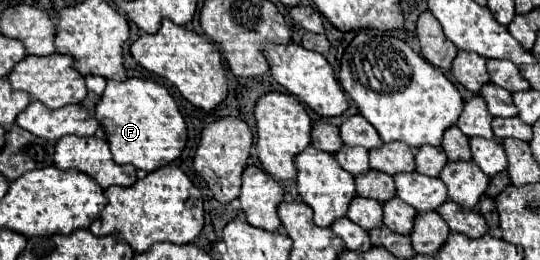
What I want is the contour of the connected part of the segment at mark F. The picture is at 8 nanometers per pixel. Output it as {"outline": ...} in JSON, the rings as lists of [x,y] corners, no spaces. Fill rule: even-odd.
{"outline":[[[107,80],[107,88],[95,108],[95,118],[101,122],[101,128],[107,136],[113,160],[117,164],[133,164],[145,172],[153,172],[177,160],[187,144],[187,124],[179,112],[177,102],[167,92],[167,88],[151,80]]]}

